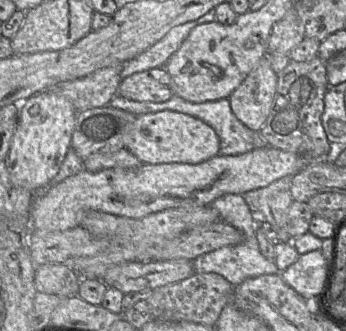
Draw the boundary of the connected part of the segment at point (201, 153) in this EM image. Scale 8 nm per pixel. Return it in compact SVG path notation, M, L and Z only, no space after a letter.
M162 110L137 116L132 128L124 136L124 148L136 156L142 164L198 164L219 154L220 139L214 129L200 119L180 112Z

